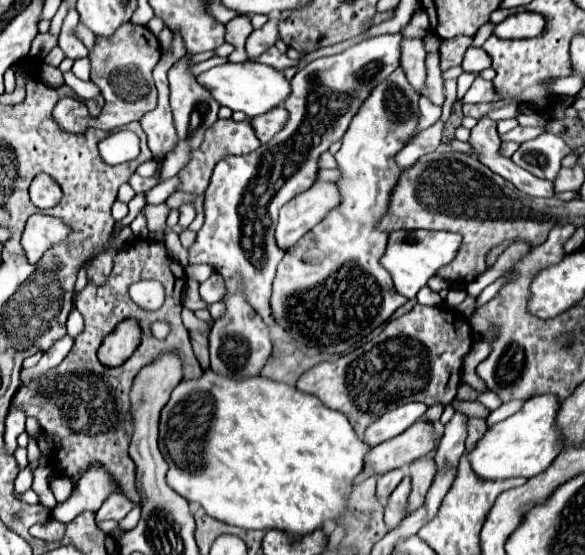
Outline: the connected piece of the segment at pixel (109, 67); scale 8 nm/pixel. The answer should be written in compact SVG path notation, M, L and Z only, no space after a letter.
M132 22L122 24L112 36L96 36L94 48L88 52L92 64L90 80L100 88L104 96L104 106L96 118L90 120L92 128L104 132L120 130L122 126L140 120L146 112L156 108L156 86L152 80L152 68L160 58L158 38L146 28Z

